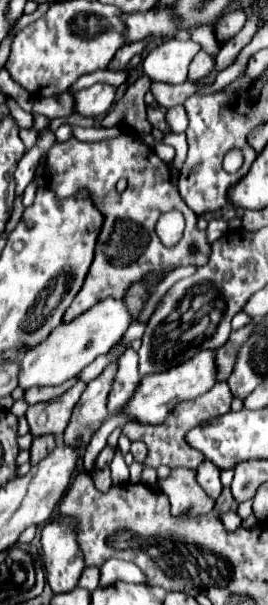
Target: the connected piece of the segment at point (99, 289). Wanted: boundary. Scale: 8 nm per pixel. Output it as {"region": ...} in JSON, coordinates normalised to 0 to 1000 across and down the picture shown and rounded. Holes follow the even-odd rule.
{"region":[[[463,215],[448,225],[381,235],[299,235],[261,228],[254,235],[201,238],[172,261],[172,307],[201,314],[209,327],[276,324],[291,314],[336,314],[351,340],[366,340],[388,357],[351,413],[351,433],[321,453],[306,479],[239,516],[239,532],[276,529],[381,493],[470,493],[470,473],[485,473],[485,466],[545,463],[560,453],[612,456],[672,440],[746,443],[784,426],[769,383],[731,374],[731,354],[687,337],[649,311],[634,274],[604,268],[560,241],[515,231],[500,215]],[[448,294],[478,301],[455,321],[433,317],[433,301]],[[634,347],[672,347],[687,354],[694,380],[657,407],[619,410],[582,387],[582,367],[597,354]],[[709,407],[731,407],[739,417],[709,420]]]}

